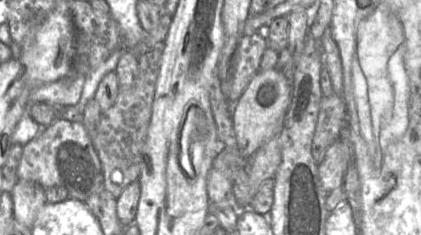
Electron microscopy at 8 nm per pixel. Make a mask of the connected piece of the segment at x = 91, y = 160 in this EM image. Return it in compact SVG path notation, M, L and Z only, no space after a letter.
M58 117L52 124L23 146L17 174L19 180L33 181L43 188L64 186L69 198L85 202L104 188L104 174L98 153L81 120Z

